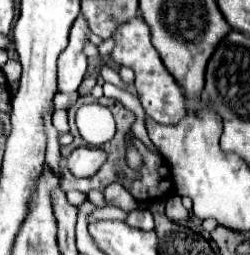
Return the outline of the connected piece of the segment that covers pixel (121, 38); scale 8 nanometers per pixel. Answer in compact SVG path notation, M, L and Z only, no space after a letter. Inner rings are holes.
M131 19L129 23L121 25L115 35L115 49L109 55L109 59L117 65L127 65L135 71L135 89L139 95L139 101L147 113L147 117L155 119L161 125L175 125L185 117L185 97L183 97L183 89L179 89L177 81L171 77L171 73L167 73L163 61L159 61L159 53L155 51L155 47L151 45L151 31L147 29L147 25L143 25L143 19Z

